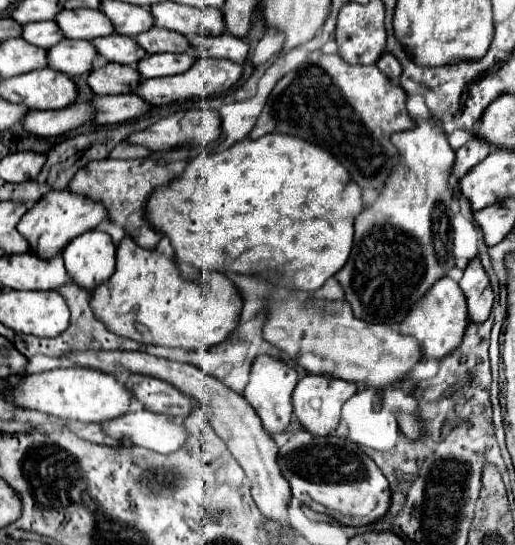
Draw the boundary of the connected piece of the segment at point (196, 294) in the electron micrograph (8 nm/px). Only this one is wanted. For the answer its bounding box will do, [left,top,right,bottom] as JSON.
[89,236,243,352]

